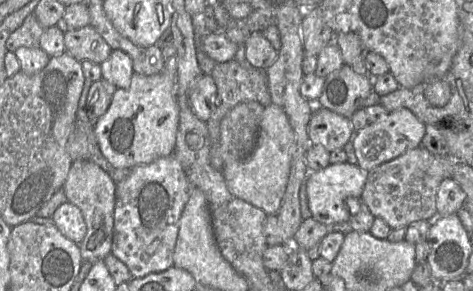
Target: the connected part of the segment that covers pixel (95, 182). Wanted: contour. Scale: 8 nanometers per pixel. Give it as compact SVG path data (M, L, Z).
M78 159L73 161L63 191L68 202L81 210L87 225L87 233L79 244L82 260L90 262L104 260L112 253L116 183L106 171L91 160Z

